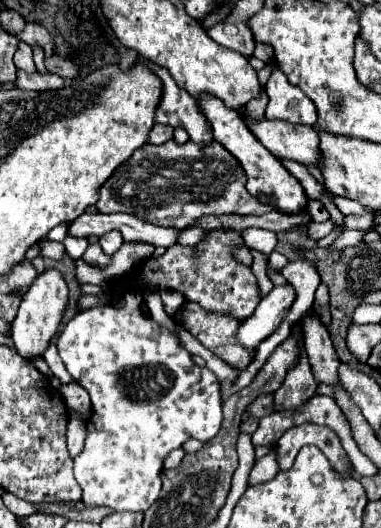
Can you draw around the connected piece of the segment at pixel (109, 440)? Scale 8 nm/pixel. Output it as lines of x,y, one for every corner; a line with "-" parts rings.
127,292
121,304
93,306
75,314
57,338
57,350
67,372
89,392
93,402
85,448
73,460
75,478
83,488
83,504
109,506
117,512
145,512
159,498
165,456
189,438
207,442
219,432
223,416
217,376
209,368
197,366
167,328
143,314
139,292

